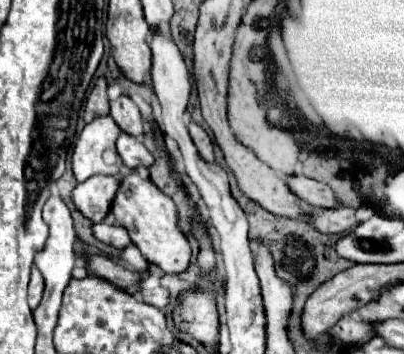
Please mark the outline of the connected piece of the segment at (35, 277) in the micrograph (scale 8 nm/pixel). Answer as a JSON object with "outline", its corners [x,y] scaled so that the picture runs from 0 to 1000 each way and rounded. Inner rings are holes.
{"outline":[[[82,754],[82,766],[77,766],[77,794],[72,794],[72,822],[67,822],[67,833],[72,833],[72,867],[77,867],[77,873],[92,873],[97,850],[101,850],[101,839],[106,839],[106,782],[101,782],[101,771],[92,766],[92,754]]]}

